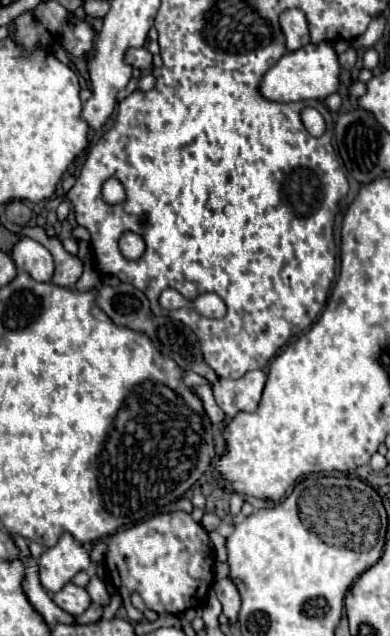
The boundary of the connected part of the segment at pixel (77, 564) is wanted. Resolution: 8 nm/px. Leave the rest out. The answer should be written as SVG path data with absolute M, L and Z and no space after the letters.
M64 533L54 547L42 553L38 565L42 587L50 593L56 593L70 583L78 571L90 567L90 553L70 533Z

